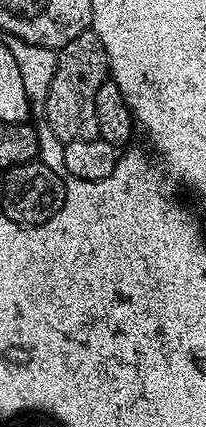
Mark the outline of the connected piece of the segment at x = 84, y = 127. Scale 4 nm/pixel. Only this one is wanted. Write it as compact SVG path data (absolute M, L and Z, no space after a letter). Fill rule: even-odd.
M87 31L76 35L76 39L57 50L57 54L56 75L52 75L52 87L48 87L44 123L52 127L52 131L62 143L76 139L96 139L99 137L96 91L100 91L100 87L112 73L104 43L97 33Z

